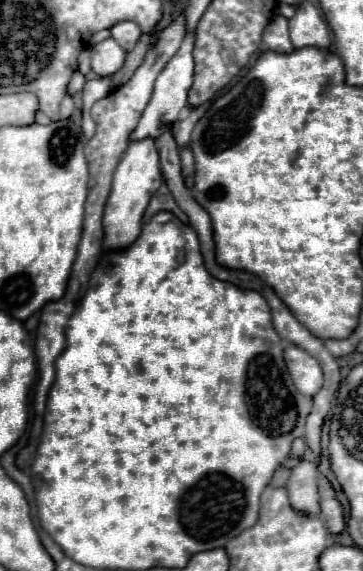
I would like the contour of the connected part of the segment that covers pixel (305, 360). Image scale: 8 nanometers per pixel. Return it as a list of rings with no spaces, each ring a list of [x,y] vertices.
[[[291,344],[285,348],[285,364],[295,388],[299,388],[303,396],[313,396],[319,392],[323,384],[323,374],[319,362],[309,352]]]

